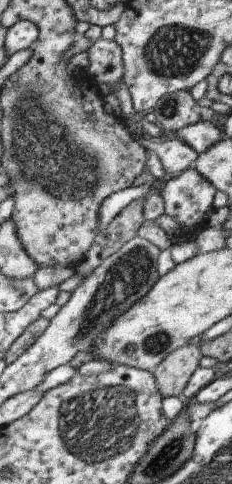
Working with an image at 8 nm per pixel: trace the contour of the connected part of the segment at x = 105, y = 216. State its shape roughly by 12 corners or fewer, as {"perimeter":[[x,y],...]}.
{"perimeter":[[147,167],[141,186],[123,189],[103,201],[100,230],[109,226],[135,199],[146,194],[154,178]]}

